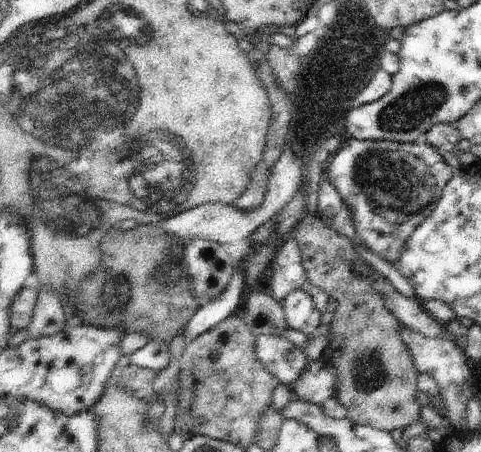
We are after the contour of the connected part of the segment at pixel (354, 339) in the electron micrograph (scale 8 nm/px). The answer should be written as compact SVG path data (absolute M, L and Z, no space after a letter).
M317 213L310 214L293 235L299 240L309 280L323 293L329 294L336 304L336 311L333 312L335 317L329 325L329 354L339 370L338 396L345 409L348 409L348 418L356 424L373 426L388 432L396 429L404 431L417 422L421 408L416 403L417 379L420 373L403 339L402 321L387 307L375 283L355 270L355 266L364 260L358 255L356 243L351 238L327 225Z

